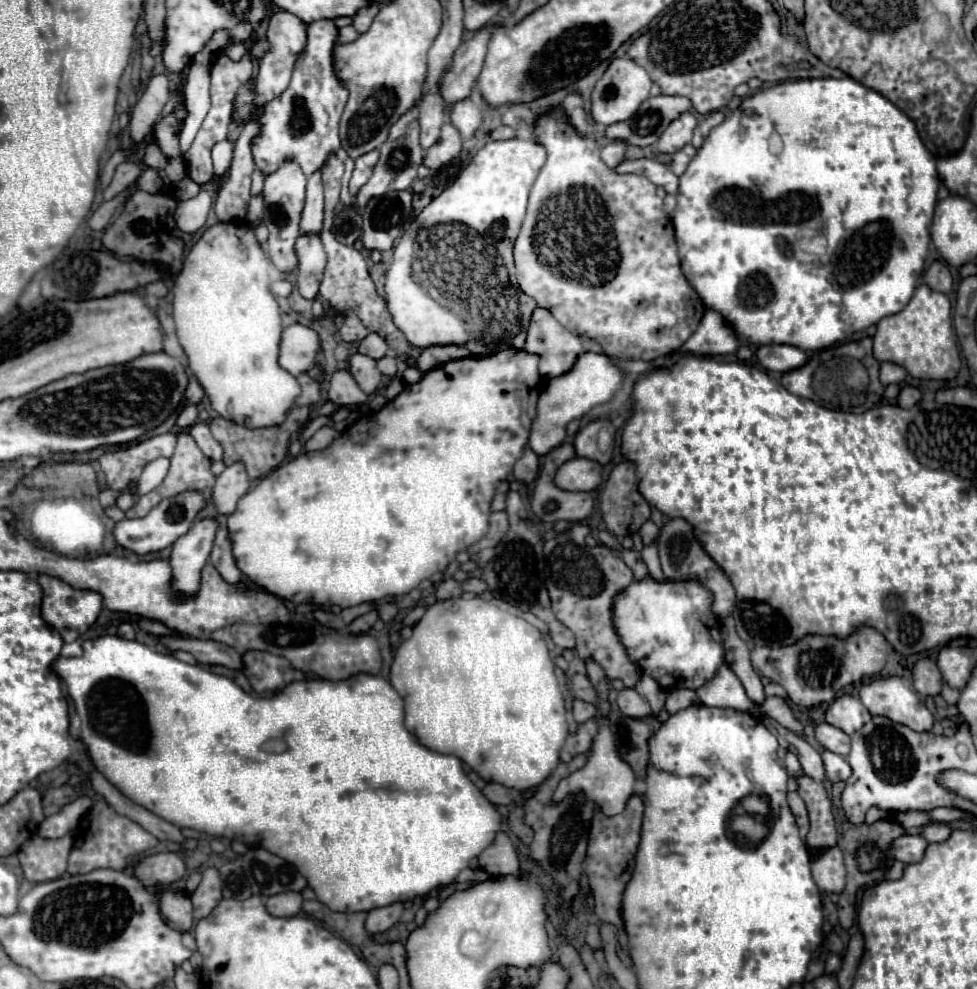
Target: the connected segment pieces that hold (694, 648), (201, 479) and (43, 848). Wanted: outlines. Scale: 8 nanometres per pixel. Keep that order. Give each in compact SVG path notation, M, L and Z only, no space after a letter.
M651 578L643 582L633 582L627 590L623 590L617 596L613 606L613 622L629 656L635 662L639 662L643 672L653 676L663 690L677 690L677 688L697 690L707 680L711 680L715 670L723 664L719 620L711 612L711 594L699 582L657 584Z
M181 432L177 436L177 448L175 448L175 454L171 458L171 468L169 468L169 474L165 476L163 484L159 488L155 488L153 492L145 494L139 498L139 502L127 510L127 518L141 518L141 516L147 516L151 508L155 508L163 498L169 498L169 496L175 496L183 490L201 490L205 494L205 498L211 498L211 490L213 490L213 484L215 484L215 476L211 474L211 460L197 448L197 442L187 434L187 432Z
M67 834L59 840L29 838L17 852L23 874L29 882L47 882L65 874L73 838Z

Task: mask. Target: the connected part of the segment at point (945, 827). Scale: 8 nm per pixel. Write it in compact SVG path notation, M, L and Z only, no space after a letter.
M933 822L933 824L925 824L921 836L925 836L925 840L929 842L943 842L947 840L947 836L951 834L949 824L941 824L941 822Z

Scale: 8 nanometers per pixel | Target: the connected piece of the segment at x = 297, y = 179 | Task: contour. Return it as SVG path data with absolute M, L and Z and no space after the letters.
M285 160L277 172L269 174L265 178L265 226L269 230L269 238L267 238L267 254L271 258L271 262L285 272L291 272L297 266L297 258L295 258L295 240L299 236L299 220L301 220L301 210L303 210L303 202L305 202L305 184L307 178L301 172L301 166L293 160Z

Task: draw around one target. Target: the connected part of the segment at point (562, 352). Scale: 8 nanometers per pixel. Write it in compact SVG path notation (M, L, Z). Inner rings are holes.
M537 308L527 332L525 352L539 356L539 376L557 378L569 372L585 348L579 336L563 328L549 310Z

